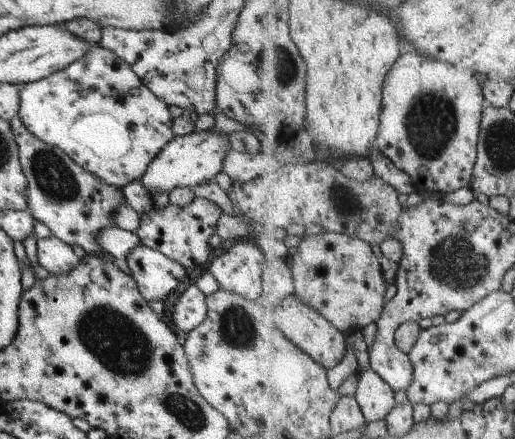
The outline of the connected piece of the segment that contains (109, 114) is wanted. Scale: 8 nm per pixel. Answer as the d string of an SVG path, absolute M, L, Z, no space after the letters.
M93 46L69 66L41 80L18 85L18 91L20 103L17 116L33 136L60 148L82 169L117 189L132 180L138 181L149 162L174 137L171 130L173 118L168 106L137 78L126 62L103 47Z

